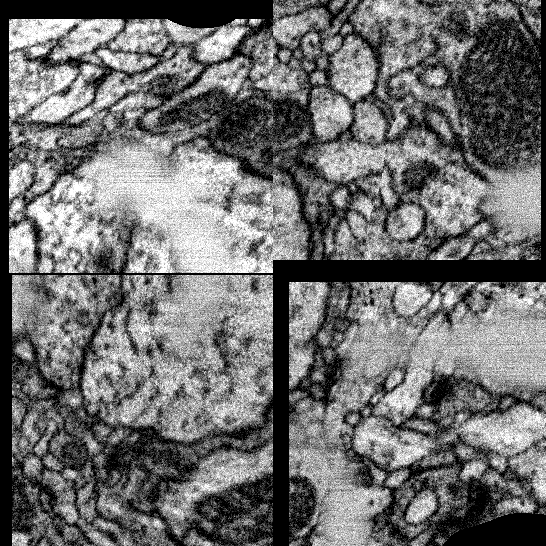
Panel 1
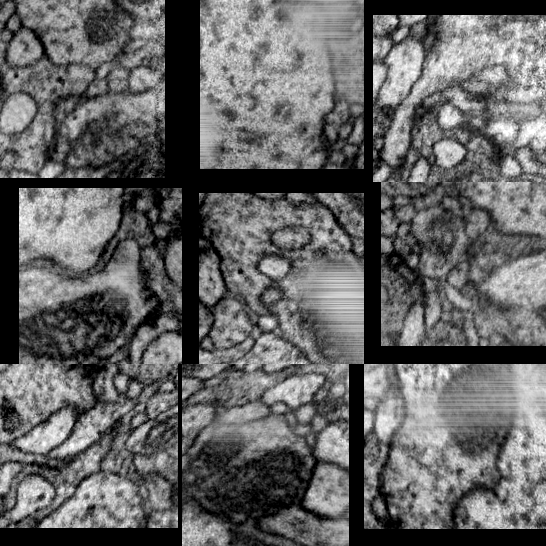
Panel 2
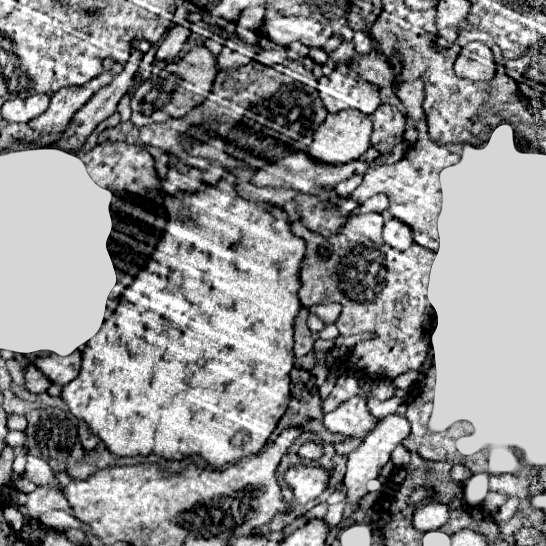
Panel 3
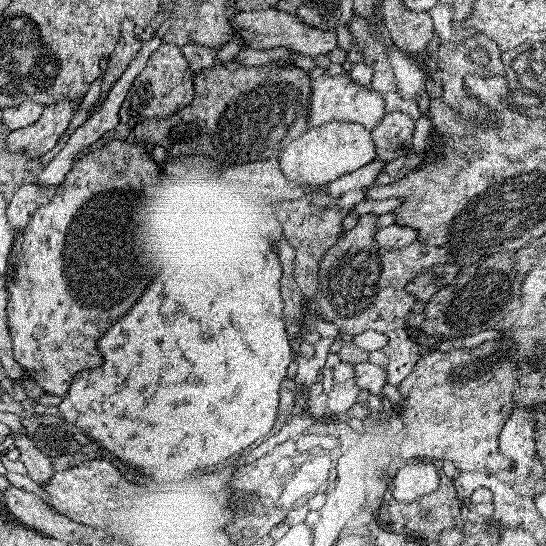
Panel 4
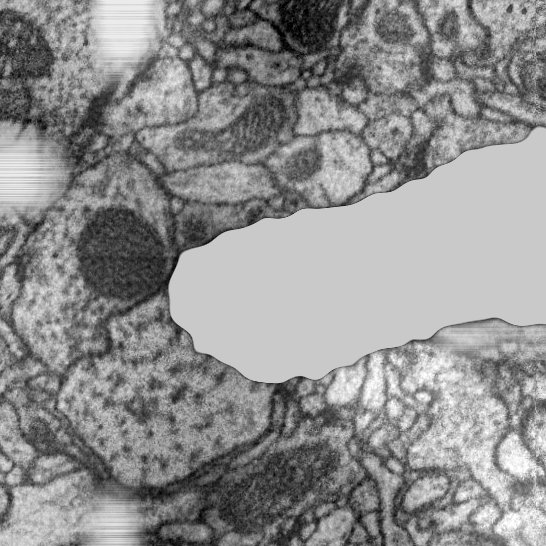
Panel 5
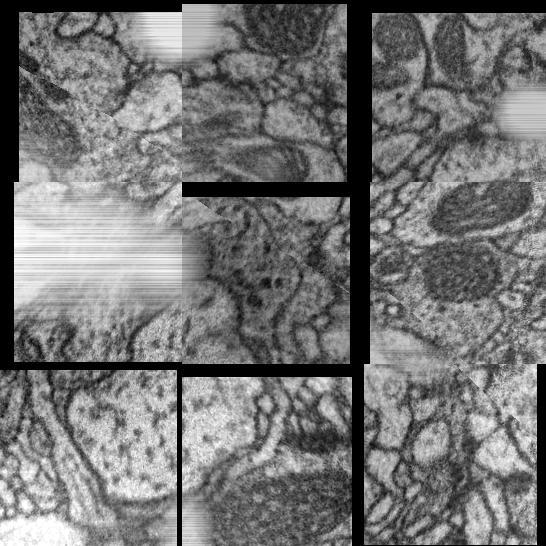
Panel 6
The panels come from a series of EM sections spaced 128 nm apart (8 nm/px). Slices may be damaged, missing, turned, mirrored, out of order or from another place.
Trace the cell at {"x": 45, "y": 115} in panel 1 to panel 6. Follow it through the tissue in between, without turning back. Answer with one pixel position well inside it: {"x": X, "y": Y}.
{"x": 35, "y": 178}

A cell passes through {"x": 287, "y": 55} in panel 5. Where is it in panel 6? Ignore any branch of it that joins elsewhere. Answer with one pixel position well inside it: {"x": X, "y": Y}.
{"x": 245, "y": 67}

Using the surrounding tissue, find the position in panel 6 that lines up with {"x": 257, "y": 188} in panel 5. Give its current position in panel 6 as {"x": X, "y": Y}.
{"x": 240, "y": 174}

